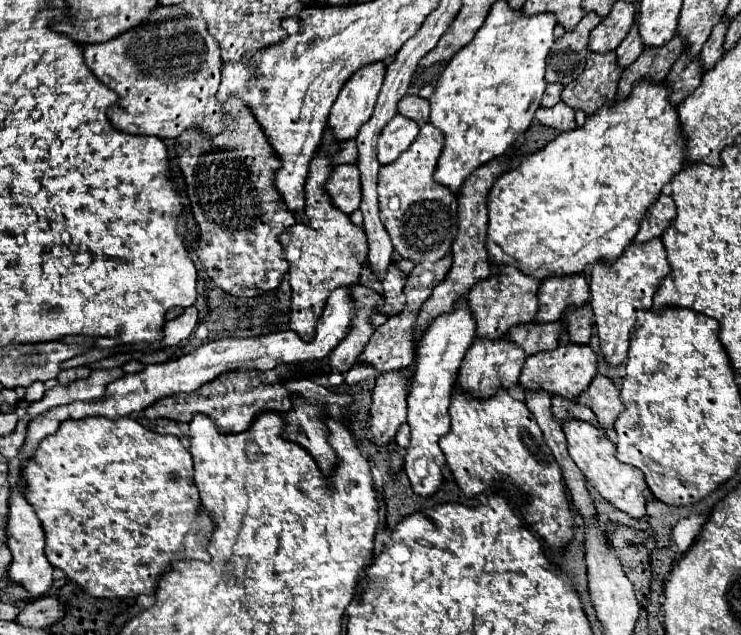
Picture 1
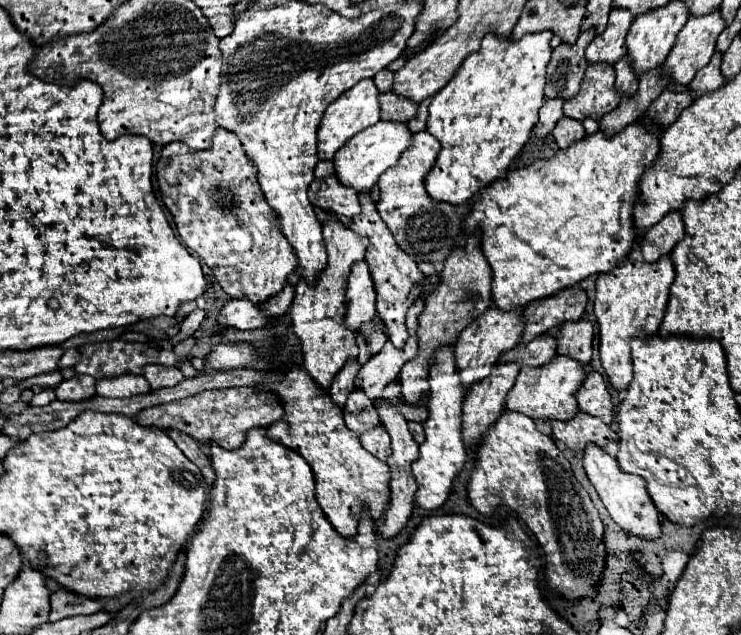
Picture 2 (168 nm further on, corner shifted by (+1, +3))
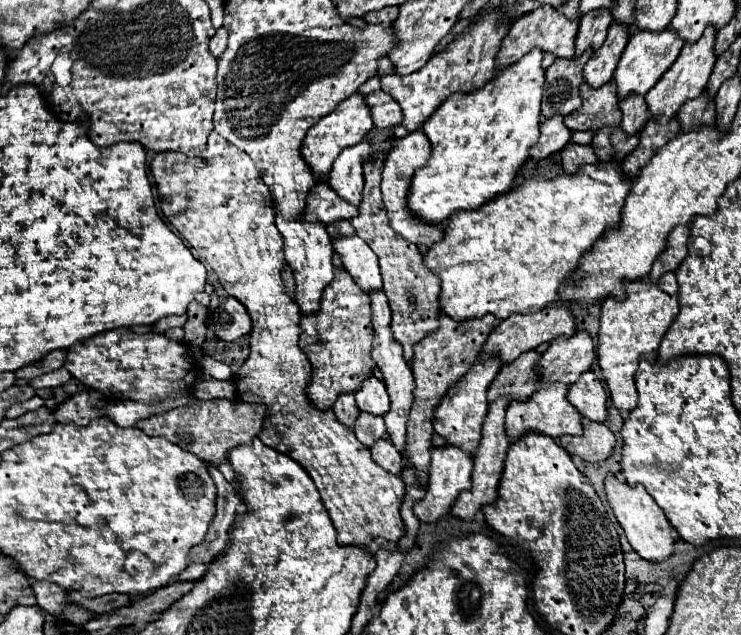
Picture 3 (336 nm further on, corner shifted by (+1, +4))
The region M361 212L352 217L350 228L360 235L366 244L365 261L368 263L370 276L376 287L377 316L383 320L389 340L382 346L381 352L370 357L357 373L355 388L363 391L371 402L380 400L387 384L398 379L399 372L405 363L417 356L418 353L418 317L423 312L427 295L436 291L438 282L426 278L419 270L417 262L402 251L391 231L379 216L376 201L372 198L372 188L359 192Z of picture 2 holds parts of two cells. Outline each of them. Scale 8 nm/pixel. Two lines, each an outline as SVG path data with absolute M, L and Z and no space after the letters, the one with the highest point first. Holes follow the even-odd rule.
M372 188L359 192L361 212L352 217L350 228L360 235L360 239L366 244L365 261L368 263L370 276L376 287L377 316L383 320L389 340L394 347L402 348L409 337L406 325L408 309L412 307L420 295L426 289L426 277L421 273L417 262L402 251L391 231L379 216L376 201L372 198Z
M426 278L426 289L422 295L420 295L419 299L415 301L411 308L408 309L408 313L406 315L406 325L408 327L409 337L406 341L406 344L402 348L394 347L391 344L391 340L387 340L385 345L382 346L381 352L378 352L377 355L373 355L370 357L369 361L365 363L357 373L354 385L355 388L363 391L366 398L369 398L371 402L376 400L380 400L383 391L387 384L398 379L399 372L405 363L408 363L410 359L417 356L418 353L418 338L417 338L417 329L418 329L418 317L419 314L423 312L423 306L425 302L425 298L427 295L436 291L436 287L438 282L432 281L431 278Z

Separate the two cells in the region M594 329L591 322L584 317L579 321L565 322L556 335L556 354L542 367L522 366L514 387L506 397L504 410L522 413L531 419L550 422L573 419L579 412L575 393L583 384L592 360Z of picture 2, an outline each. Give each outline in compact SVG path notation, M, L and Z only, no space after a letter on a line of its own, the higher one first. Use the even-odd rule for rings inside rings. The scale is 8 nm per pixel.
M584 317L579 321L565 322L556 335L556 354L566 355L589 367L593 353L594 329Z
M555 354L555 357L542 367L522 366L514 387L506 397L504 410L522 413L531 419L547 422L552 420L566 422L573 419L573 416L580 410L575 393L583 384L588 370L588 366L583 366L570 357L560 354Z

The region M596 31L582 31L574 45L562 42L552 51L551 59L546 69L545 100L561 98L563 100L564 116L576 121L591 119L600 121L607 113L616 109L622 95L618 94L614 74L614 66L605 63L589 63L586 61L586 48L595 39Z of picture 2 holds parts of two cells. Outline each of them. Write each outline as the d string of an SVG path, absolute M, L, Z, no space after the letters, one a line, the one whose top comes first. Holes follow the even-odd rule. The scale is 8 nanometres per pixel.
M582 31L574 45L562 42L552 51L546 69L545 100L561 98L563 102L578 95L585 69L590 63L586 61L586 48L595 39L596 31Z
M605 63L587 65L578 95L563 104L564 116L576 121L588 118L600 121L621 102L622 95L618 94L615 81L614 66Z

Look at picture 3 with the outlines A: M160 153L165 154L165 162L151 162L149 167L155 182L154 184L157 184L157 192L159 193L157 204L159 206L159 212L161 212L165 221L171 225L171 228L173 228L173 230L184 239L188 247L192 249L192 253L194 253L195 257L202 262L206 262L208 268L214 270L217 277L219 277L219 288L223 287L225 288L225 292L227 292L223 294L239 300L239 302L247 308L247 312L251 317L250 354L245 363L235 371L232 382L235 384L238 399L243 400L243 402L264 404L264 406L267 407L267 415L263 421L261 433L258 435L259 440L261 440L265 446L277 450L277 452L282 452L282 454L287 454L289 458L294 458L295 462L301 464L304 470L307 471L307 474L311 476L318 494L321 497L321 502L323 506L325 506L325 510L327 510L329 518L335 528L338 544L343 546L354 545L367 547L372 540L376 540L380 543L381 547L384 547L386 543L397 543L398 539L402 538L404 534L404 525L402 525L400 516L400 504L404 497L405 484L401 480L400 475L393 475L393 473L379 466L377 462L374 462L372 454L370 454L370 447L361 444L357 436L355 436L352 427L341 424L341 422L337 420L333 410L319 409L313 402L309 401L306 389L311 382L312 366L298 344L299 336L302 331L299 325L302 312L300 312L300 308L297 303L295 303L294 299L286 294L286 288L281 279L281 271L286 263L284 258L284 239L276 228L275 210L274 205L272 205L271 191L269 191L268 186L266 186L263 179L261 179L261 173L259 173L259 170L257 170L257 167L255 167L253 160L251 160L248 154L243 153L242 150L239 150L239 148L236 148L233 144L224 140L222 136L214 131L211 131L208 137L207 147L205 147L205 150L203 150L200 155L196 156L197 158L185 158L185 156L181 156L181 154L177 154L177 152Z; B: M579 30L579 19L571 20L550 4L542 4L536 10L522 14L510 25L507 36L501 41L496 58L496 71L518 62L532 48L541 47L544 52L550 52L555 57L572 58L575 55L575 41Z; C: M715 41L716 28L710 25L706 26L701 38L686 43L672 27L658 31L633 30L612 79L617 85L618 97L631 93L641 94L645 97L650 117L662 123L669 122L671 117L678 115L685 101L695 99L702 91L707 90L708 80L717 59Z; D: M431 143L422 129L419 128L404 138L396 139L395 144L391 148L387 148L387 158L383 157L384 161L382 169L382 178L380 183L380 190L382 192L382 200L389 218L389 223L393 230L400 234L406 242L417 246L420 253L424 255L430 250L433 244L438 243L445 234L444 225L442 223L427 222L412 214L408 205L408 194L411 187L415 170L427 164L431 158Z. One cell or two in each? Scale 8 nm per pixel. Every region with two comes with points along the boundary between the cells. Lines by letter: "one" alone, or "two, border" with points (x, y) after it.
A: one
B: one
C: two, border (684, 43), (676, 58), (644, 94), (645, 96)
D: one

